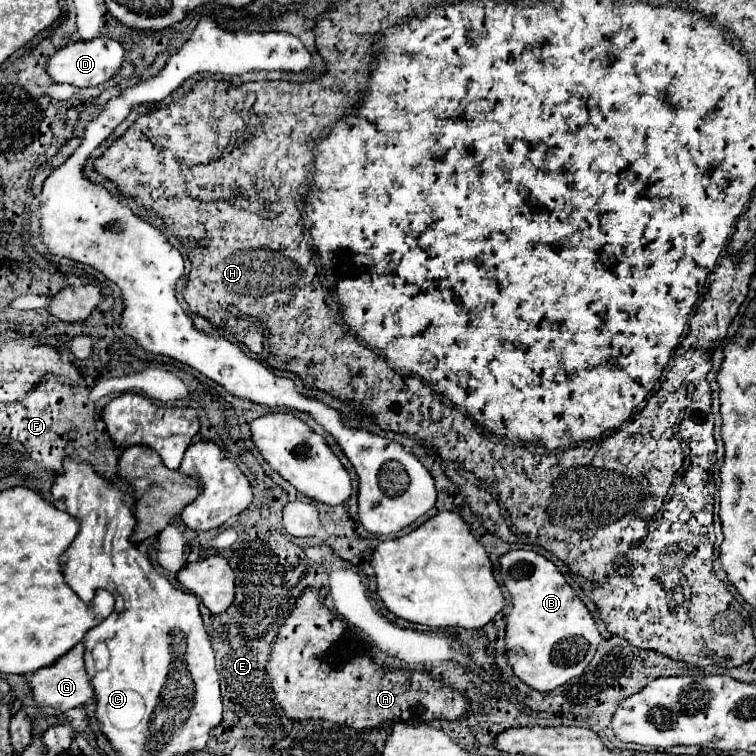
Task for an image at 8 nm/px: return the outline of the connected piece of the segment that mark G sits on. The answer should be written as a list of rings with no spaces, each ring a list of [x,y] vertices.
[[[83,644],[69,650],[63,658],[59,658],[59,662],[55,666],[49,666],[47,670],[37,670],[35,674],[31,674],[27,678],[27,684],[31,688],[35,706],[49,712],[45,716],[59,716],[65,710],[85,706],[93,698],[93,690],[91,690],[91,684],[87,682],[87,672],[83,666]]]

